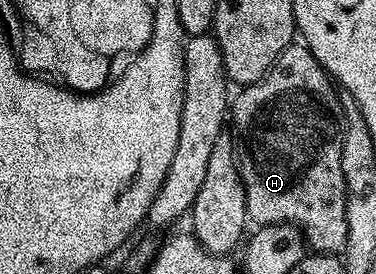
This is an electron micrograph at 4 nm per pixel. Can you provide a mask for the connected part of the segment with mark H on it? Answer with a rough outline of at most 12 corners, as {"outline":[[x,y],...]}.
{"outline":[[307,46],[232,98],[247,219],[348,240],[338,90]]}

